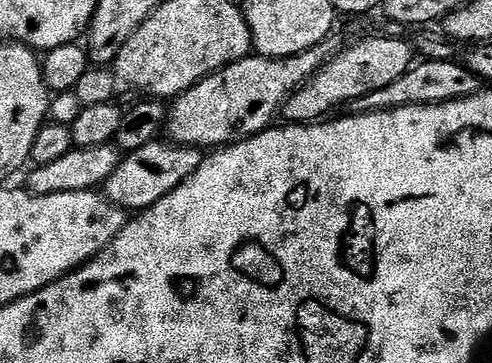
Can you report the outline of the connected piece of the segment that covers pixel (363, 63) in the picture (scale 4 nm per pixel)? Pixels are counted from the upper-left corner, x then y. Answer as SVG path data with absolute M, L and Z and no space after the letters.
M364 38L353 46L345 45L339 54L332 55L300 89L288 95L282 107L282 118L288 124L311 124L327 119L339 106L354 104L359 98L394 84L414 65L414 51L400 38Z

